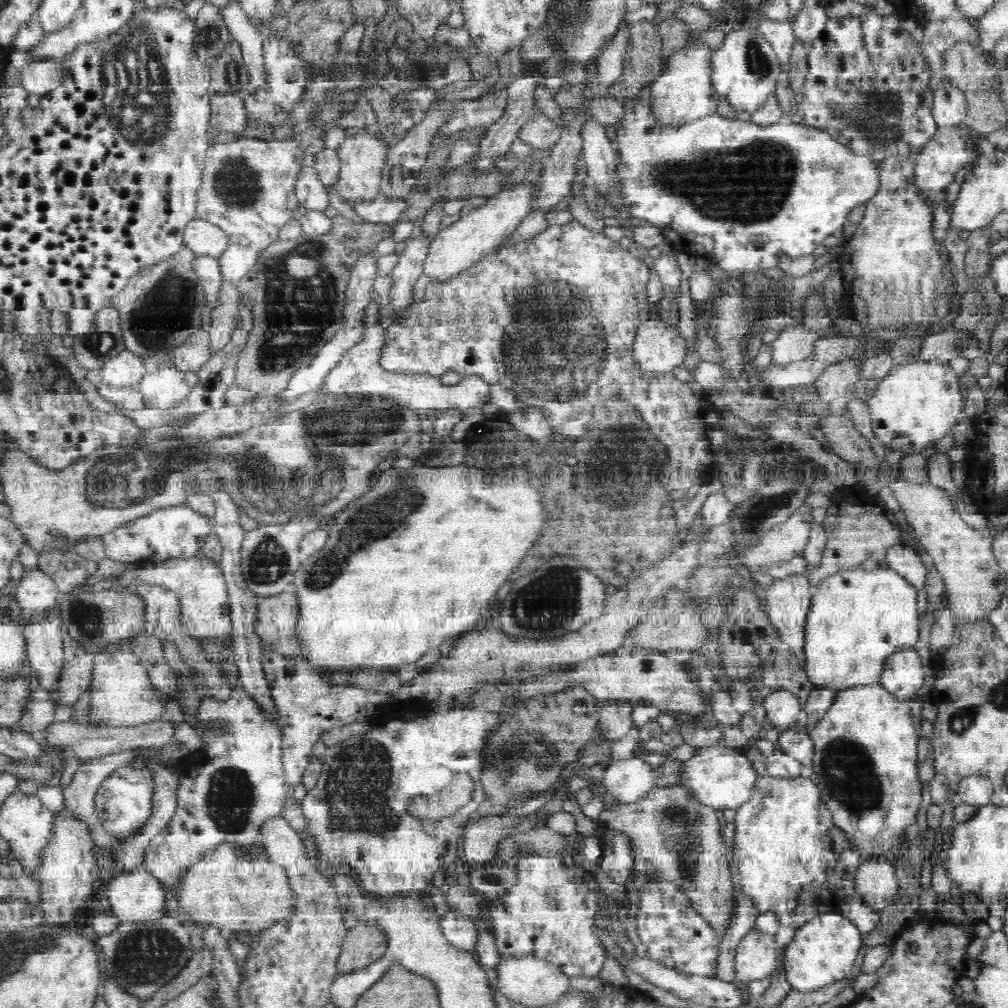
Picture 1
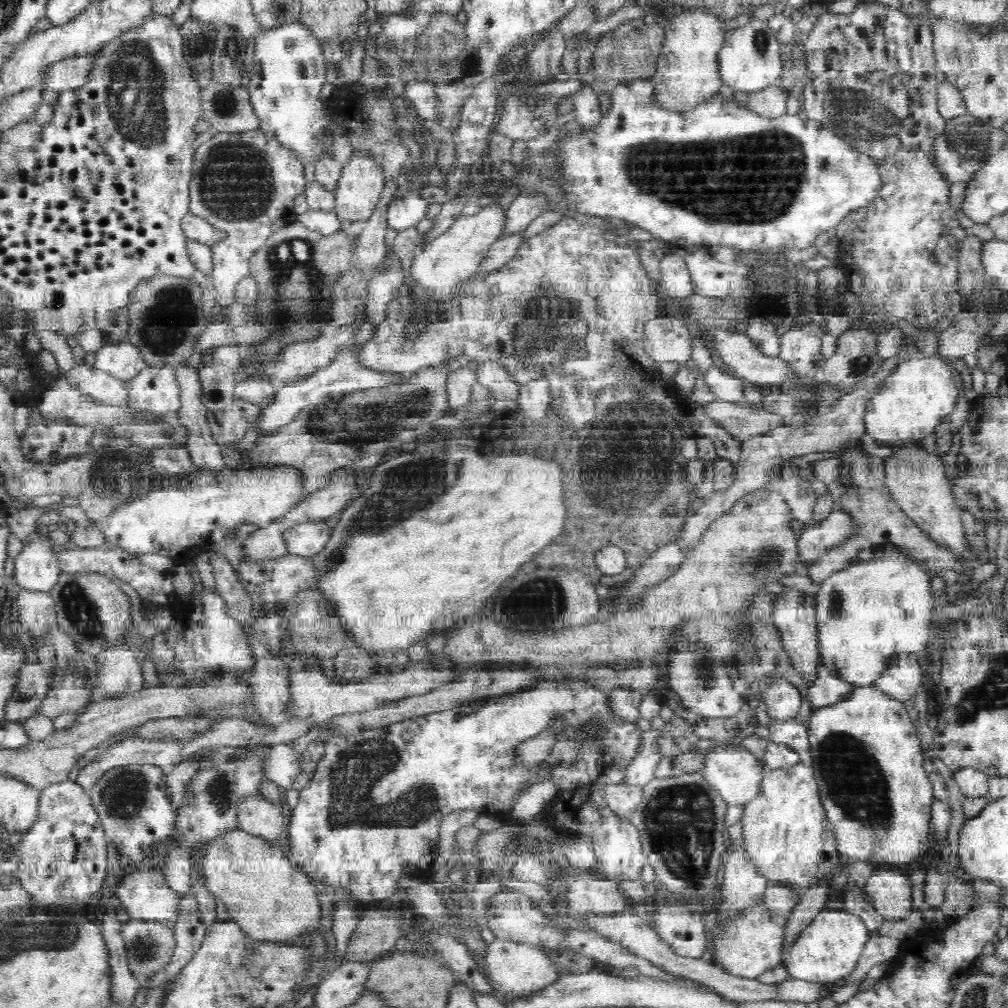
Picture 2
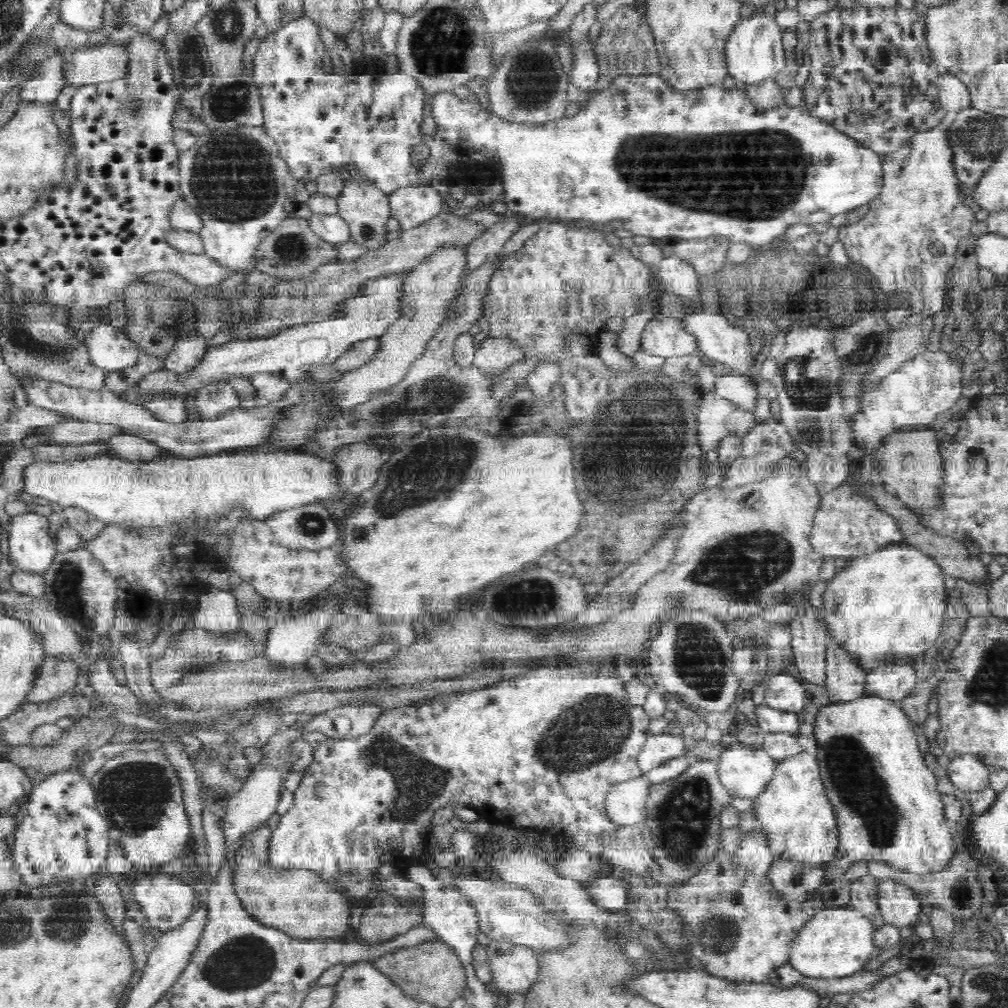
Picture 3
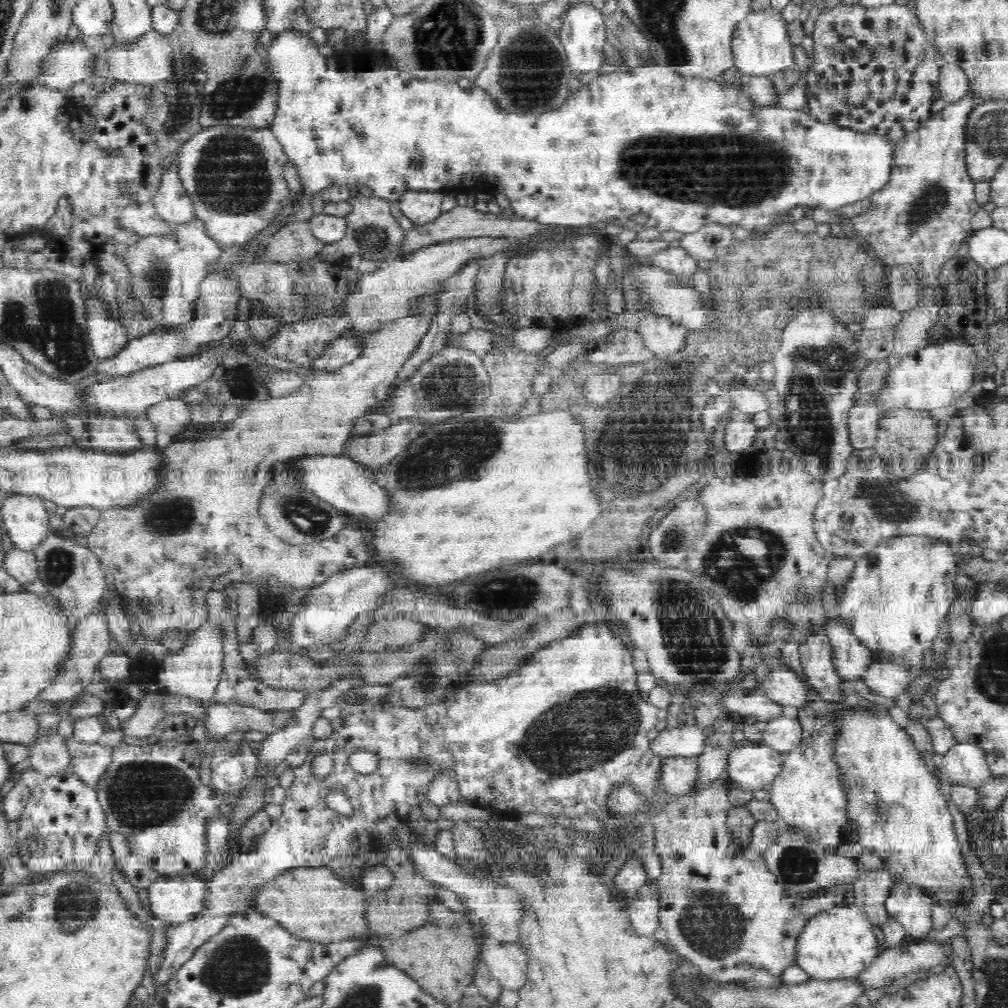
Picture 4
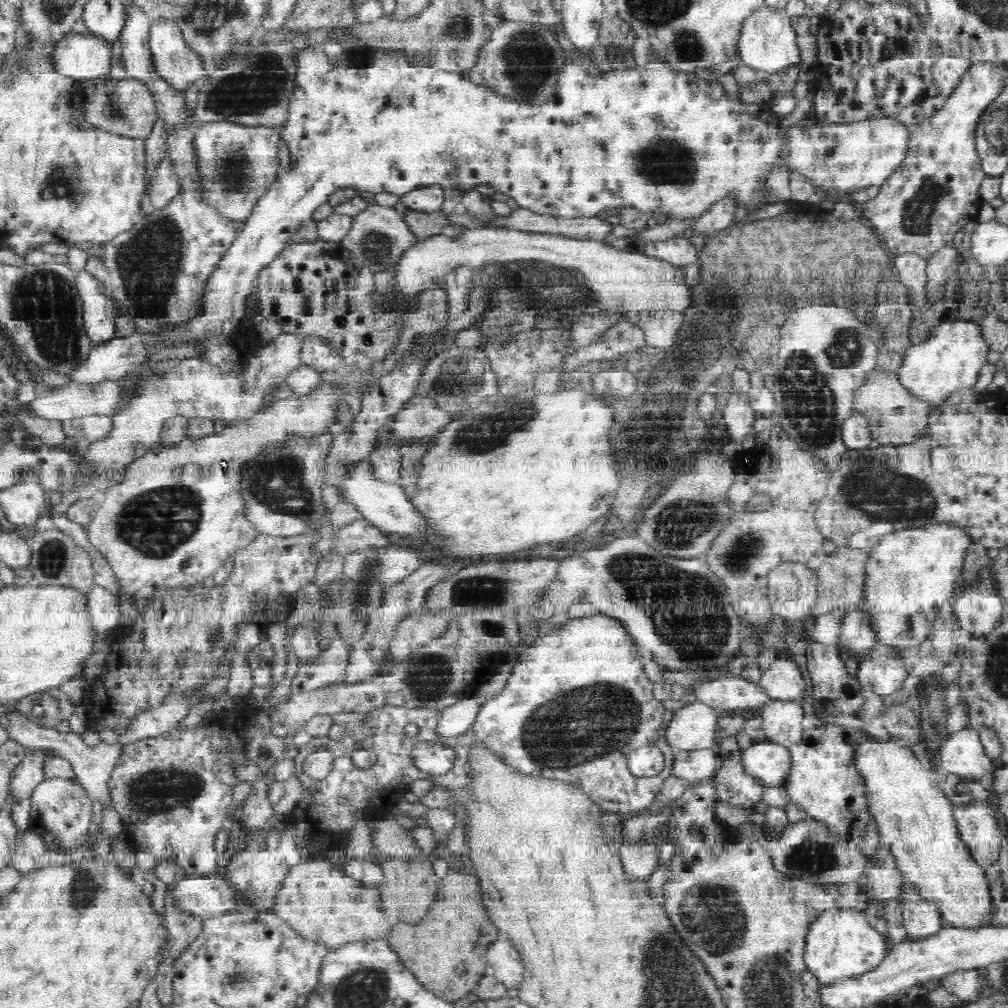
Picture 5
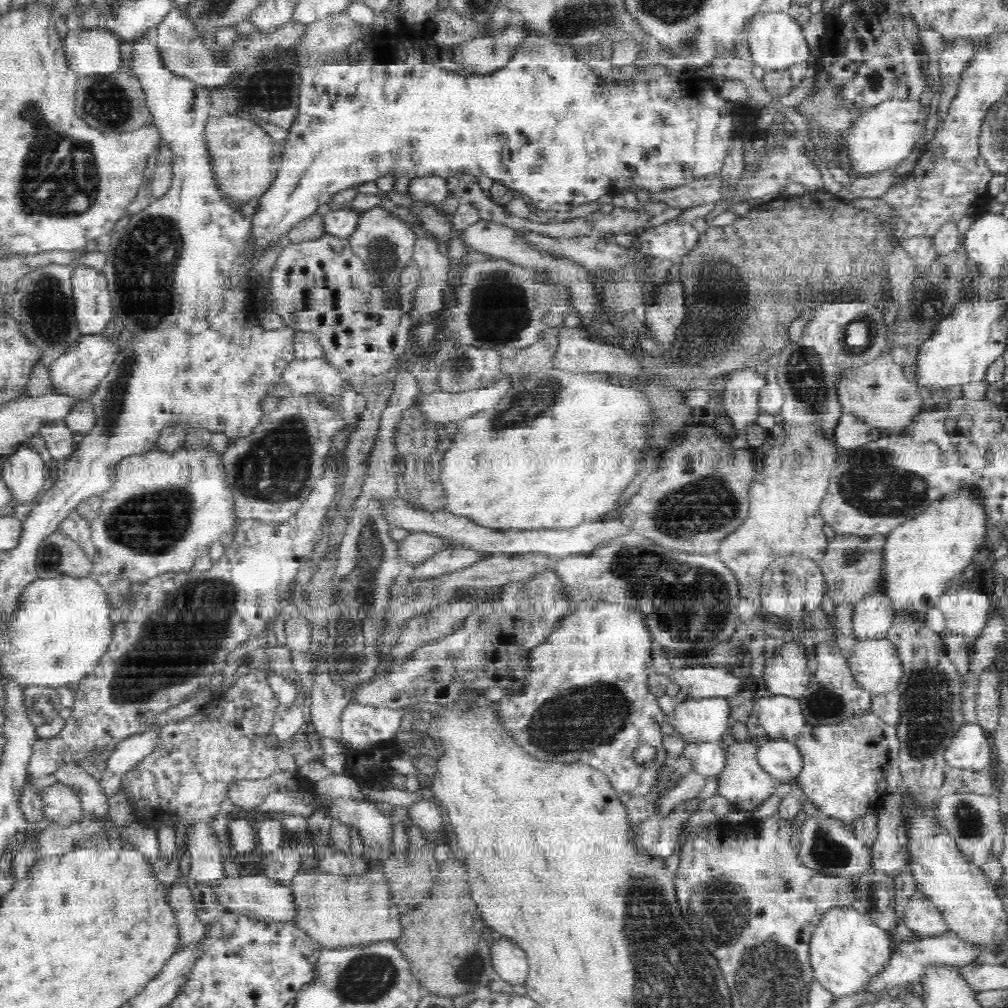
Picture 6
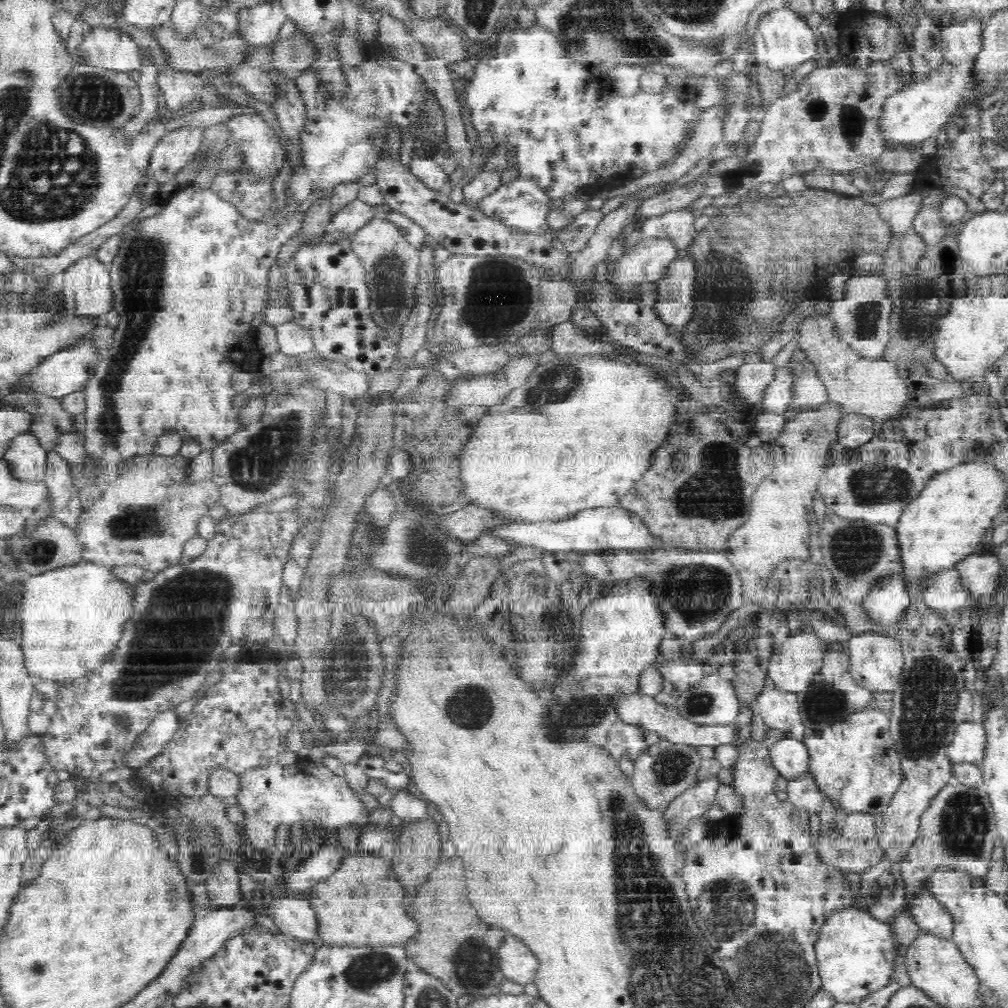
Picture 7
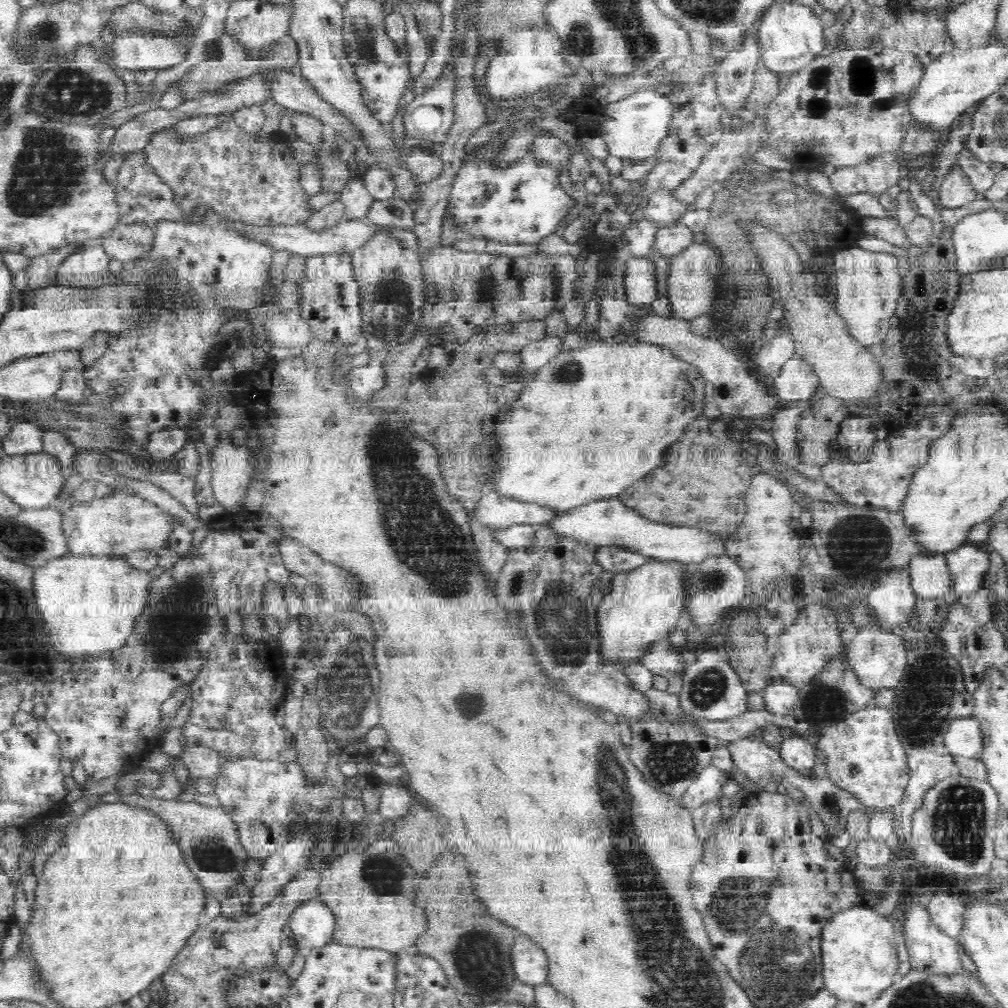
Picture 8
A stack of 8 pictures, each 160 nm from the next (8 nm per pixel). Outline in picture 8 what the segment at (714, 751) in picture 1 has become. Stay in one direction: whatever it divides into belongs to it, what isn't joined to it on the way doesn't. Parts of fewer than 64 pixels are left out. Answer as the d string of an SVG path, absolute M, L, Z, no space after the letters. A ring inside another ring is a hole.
M794 734L782 743L779 753L788 766L810 777L816 764L816 749L813 738Z

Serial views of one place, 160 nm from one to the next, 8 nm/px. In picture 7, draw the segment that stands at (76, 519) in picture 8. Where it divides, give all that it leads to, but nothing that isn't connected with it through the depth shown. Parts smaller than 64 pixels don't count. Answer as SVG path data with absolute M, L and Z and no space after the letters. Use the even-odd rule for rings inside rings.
M150 454L136 459L127 459L121 468L120 476L117 476L116 480L105 483L100 496L77 517L77 524L72 530L81 547L81 559L108 564L112 567L139 564L147 570L158 572L183 560L182 548L186 540L198 534L197 521L207 514L210 504L218 501L218 487L214 487L212 481L203 480L195 483L182 481L188 462L189 460L178 455L160 458Z

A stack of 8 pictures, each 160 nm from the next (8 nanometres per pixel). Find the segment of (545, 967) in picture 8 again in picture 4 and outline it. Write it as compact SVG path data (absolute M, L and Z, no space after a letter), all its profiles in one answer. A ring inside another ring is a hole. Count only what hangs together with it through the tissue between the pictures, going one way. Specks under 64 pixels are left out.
M488 937L483 942L482 962L504 990L517 991L526 980L526 959L517 941L500 942Z

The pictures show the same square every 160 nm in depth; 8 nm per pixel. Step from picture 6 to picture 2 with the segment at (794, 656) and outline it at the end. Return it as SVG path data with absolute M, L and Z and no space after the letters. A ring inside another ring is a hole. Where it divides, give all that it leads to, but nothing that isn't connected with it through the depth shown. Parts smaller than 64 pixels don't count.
M778 677L774 684L764 692L764 703L771 718L788 720L794 718L800 710L802 696L800 691L786 677Z

